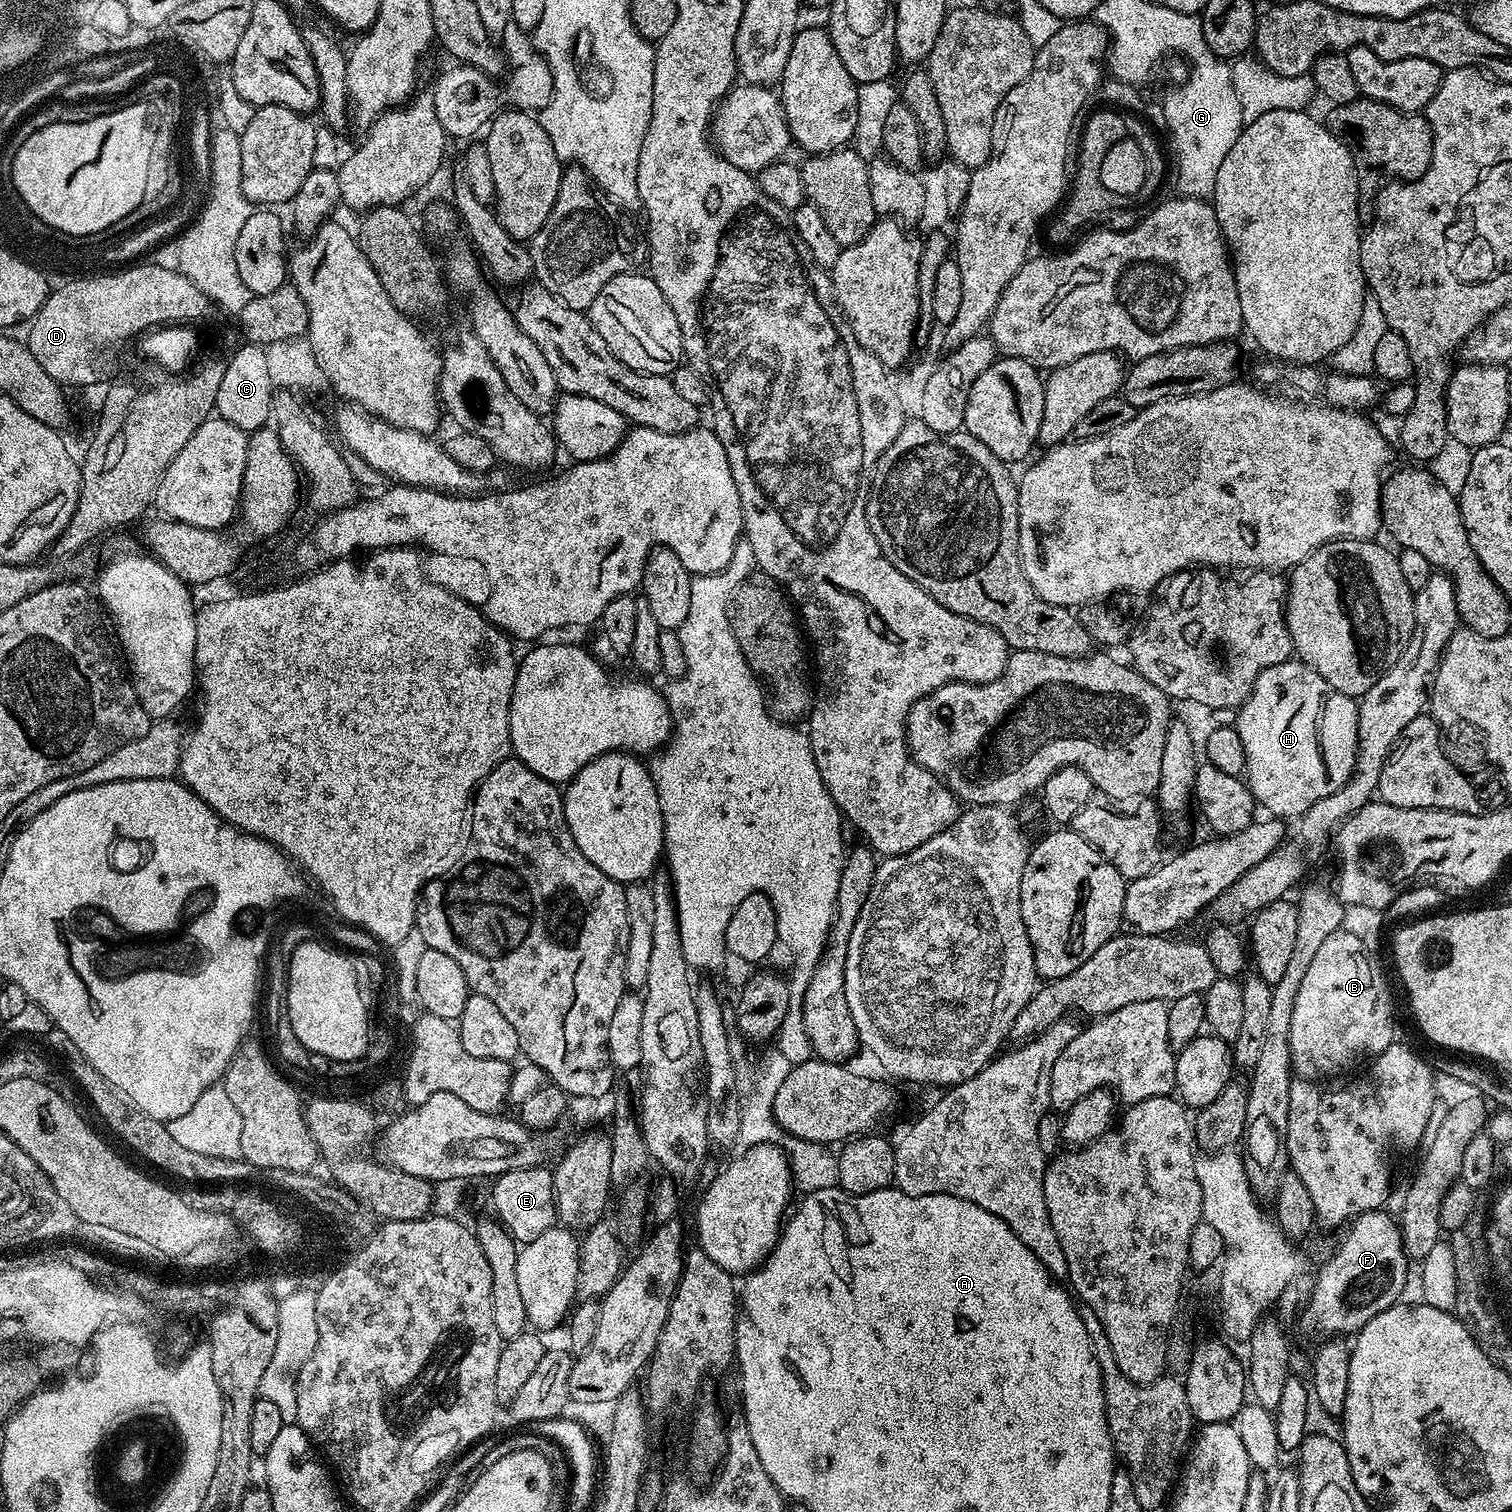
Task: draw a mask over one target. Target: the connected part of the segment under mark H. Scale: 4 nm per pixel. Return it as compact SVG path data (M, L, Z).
M1293 658L1282 662L1278 666L1270 666L1266 670L1262 670L1262 674L1258 674L1258 678L1254 682L1252 693L1244 699L1244 703L1240 705L1235 716L1234 727L1238 738L1242 738L1242 750L1246 750L1244 776L1246 777L1248 789L1252 791L1252 799L1256 801L1257 805L1261 809L1265 808L1268 811L1265 813L1271 814L1273 817L1289 818L1288 816L1293 816L1293 818L1299 818L1303 816L1306 810L1310 810L1310 806L1314 806L1314 802L1322 802L1322 798L1337 792L1356 770L1356 755L1358 754L1357 701L1351 696L1334 690L1315 670L1307 668L1306 665L1300 663L1299 659Z

